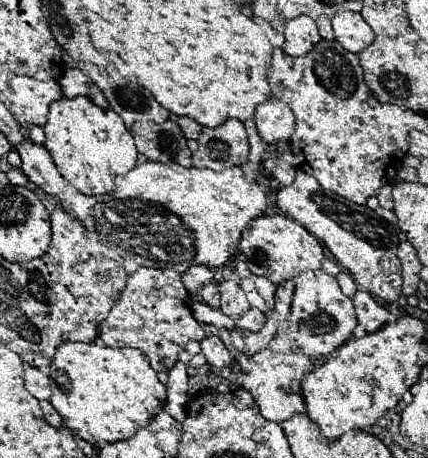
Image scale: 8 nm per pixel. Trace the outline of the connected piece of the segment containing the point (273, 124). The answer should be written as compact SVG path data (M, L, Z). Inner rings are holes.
M269 99L263 105L259 105L255 115L255 125L261 139L267 145L271 145L271 143L287 141L291 137L295 129L295 117L285 103L277 99Z

